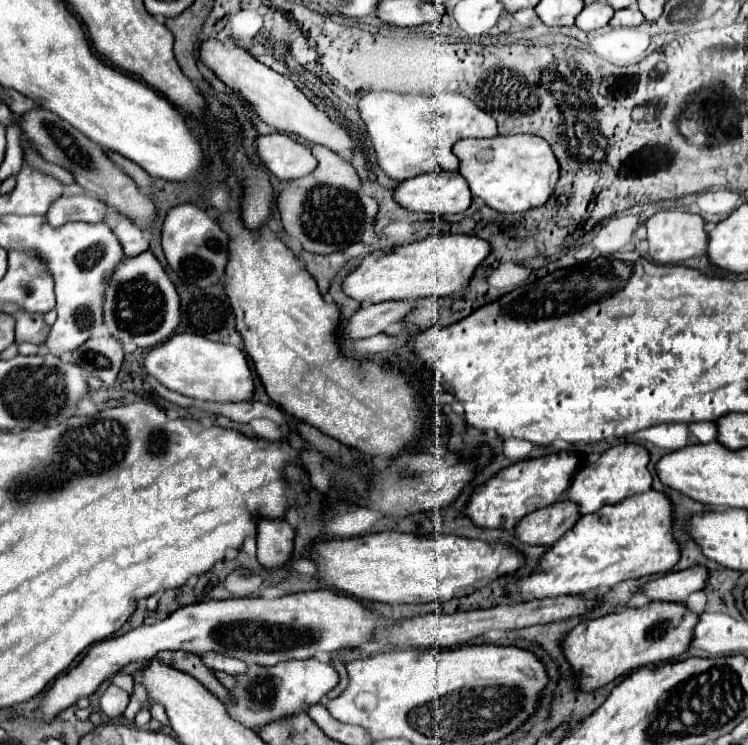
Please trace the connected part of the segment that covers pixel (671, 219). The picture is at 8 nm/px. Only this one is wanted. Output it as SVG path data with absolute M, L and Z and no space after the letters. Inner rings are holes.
M660 210L646 220L646 240L648 240L648 254L654 262L660 264L680 264L688 258L700 256L706 252L706 230L704 220L698 214L682 212L682 210Z

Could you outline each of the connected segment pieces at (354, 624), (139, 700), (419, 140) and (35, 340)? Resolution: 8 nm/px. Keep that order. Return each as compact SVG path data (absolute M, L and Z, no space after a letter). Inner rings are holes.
M328 588L298 592L274 600L236 598L182 606L154 626L140 626L124 636L108 638L92 646L76 668L54 680L38 706L38 716L52 720L64 708L74 706L80 696L94 694L96 688L114 676L122 666L138 660L150 660L160 650L186 650L194 654L212 650L240 660L250 660L260 666L274 666L288 660L306 660L316 656L316 652L358 648L366 644L366 638L370 638L370 630L374 630L374 626L386 626L386 618L370 612L356 598Z
M136 672L133 675L133 680L134 692L130 696L130 702L124 712L124 716L129 721L134 721L136 714L142 707L142 704L148 699L146 690L144 690L144 687L142 686L142 684L140 684L140 672Z
M368 92L358 102L358 114L366 124L378 166L386 176L398 182L432 170L458 170L458 158L452 154L452 146L458 138L492 138L498 134L494 118L462 94L414 96Z
M16 312L12 316L16 322L16 344L30 342L30 344L40 346L46 342L46 338L50 334L50 326L44 322L42 314Z

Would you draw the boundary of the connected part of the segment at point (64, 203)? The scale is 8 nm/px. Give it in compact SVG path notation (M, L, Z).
M76 194L76 196L60 196L54 206L46 212L46 220L50 226L58 228L66 222L102 222L106 214L106 204L98 198Z

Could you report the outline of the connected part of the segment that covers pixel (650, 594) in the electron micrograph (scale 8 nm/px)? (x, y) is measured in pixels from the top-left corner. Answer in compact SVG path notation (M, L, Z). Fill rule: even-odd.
M694 566L682 572L668 572L656 580L650 580L642 584L638 590L644 594L650 602L660 600L660 602L684 602L688 594L696 590L704 590L706 586L708 572L704 566Z

